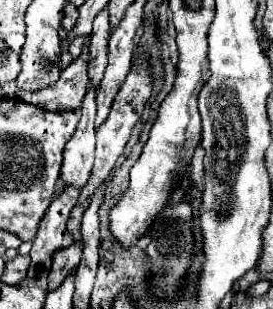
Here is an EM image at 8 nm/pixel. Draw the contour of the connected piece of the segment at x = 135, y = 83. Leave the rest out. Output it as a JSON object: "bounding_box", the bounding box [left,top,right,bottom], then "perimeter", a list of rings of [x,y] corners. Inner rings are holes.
{"bounding_box":[68,58,152,242],"perimeter":[[[138,58],[134,64],[132,64],[132,70],[128,74],[128,78],[124,80],[122,88],[118,90],[116,98],[114,98],[114,104],[112,104],[112,110],[110,110],[110,116],[108,120],[98,128],[96,132],[96,162],[94,162],[94,168],[92,168],[92,174],[90,174],[90,180],[86,182],[86,186],[82,188],[80,192],[80,198],[78,198],[78,204],[74,206],[72,210],[72,216],[68,220],[68,230],[72,232],[72,238],[80,242],[80,220],[82,220],[82,214],[84,210],[88,208],[90,204],[90,198],[92,194],[108,182],[108,176],[116,164],[116,160],[122,156],[124,152],[124,146],[130,138],[130,130],[134,128],[134,124],[140,120],[142,112],[144,112],[144,104],[146,100],[150,98],[152,94],[152,78],[150,78],[150,72],[148,72],[148,60],[146,58]]]}

